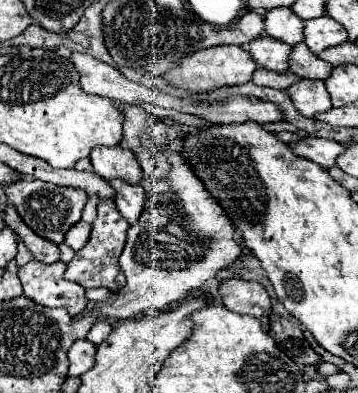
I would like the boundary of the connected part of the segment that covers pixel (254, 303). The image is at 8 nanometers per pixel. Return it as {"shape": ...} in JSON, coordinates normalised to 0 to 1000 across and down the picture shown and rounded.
{"shape":[[[634,707],[617,712],[612,748],[628,784],[668,799],[701,799],[729,819],[740,840],[751,835],[757,768],[751,768],[751,748],[729,723],[690,718],[673,707]]]}

